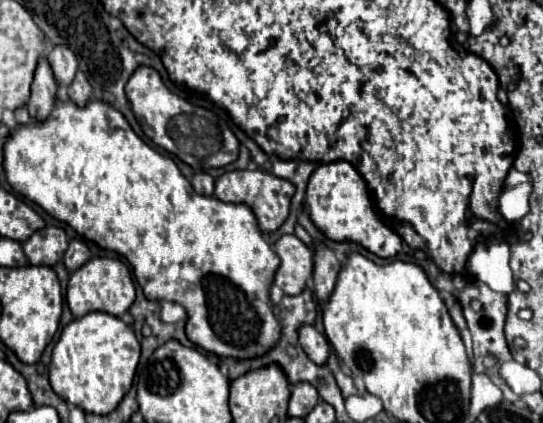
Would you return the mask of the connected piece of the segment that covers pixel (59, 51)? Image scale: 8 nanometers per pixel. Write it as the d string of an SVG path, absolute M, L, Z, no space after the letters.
M54 46L46 54L46 60L50 62L50 68L58 84L70 86L74 82L74 76L78 72L78 60L72 50L66 50L66 46Z

